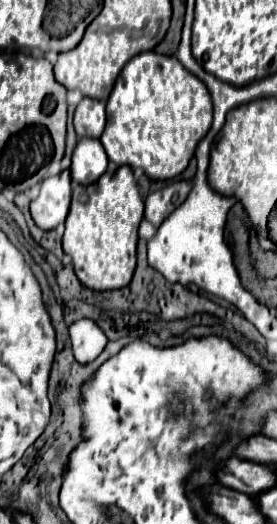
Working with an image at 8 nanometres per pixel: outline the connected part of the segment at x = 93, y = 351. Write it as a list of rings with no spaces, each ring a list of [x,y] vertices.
[[[82,318],[70,326],[70,340],[72,340],[74,358],[80,364],[96,360],[108,342],[102,328],[90,318]]]

